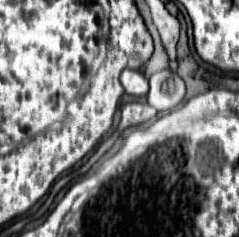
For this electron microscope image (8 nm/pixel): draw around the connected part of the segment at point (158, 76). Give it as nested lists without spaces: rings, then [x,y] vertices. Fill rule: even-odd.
[[[159,71],[153,73],[149,79],[149,93],[147,93],[147,103],[155,107],[159,113],[175,109],[183,97],[185,97],[185,83],[181,77],[177,77],[173,71]]]

